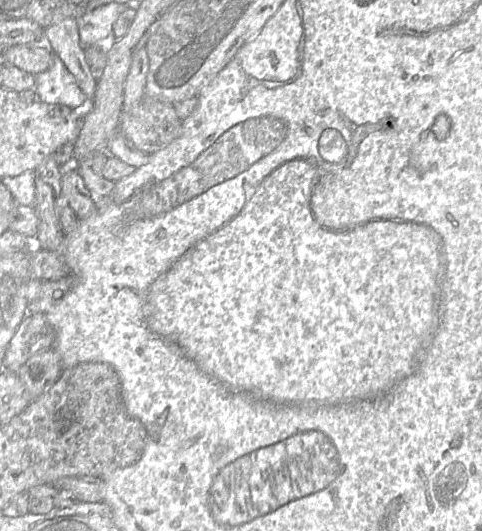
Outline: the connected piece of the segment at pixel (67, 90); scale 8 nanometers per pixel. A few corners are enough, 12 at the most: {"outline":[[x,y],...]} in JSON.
{"outline":[[61,58],[35,75],[36,98],[74,109],[86,95]]}

